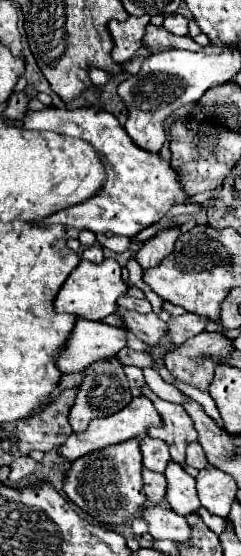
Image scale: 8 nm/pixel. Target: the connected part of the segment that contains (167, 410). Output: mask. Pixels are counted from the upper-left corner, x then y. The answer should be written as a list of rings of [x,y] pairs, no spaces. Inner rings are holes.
[[[148,386],[142,388],[142,394],[146,394],[156,410],[162,414],[164,418],[164,426],[162,428],[154,428],[150,430],[150,438],[160,438],[164,442],[170,442],[170,454],[172,460],[180,466],[186,464],[186,448],[190,442],[198,442],[198,432],[194,428],[194,420],[186,414],[186,410],[182,406],[174,406],[166,400],[160,400],[158,396],[148,392]]]

